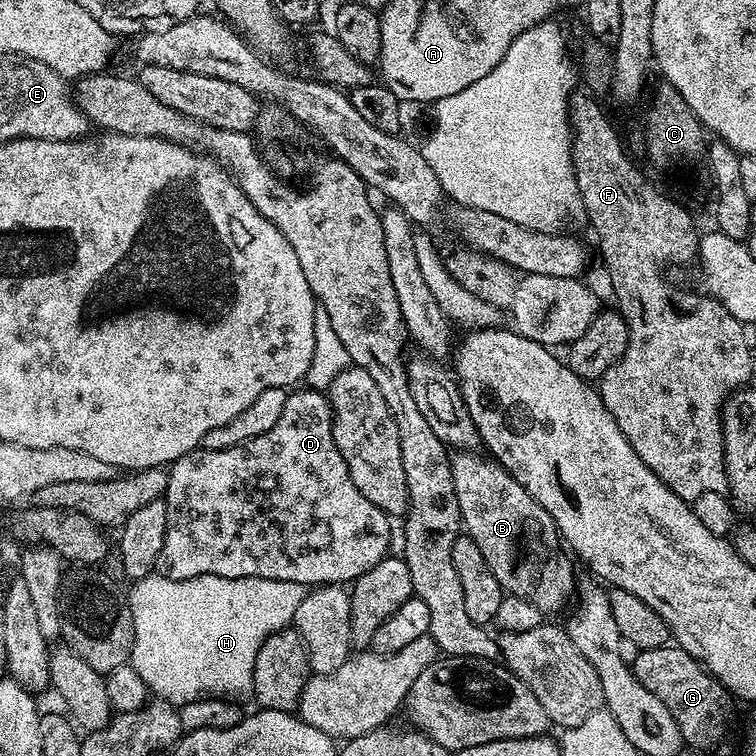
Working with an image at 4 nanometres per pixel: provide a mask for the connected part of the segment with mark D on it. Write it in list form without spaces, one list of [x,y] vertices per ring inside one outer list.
[[[320,390],[289,391],[286,398],[286,406],[278,422],[274,422],[273,428],[266,430],[266,434],[258,434],[258,438],[250,438],[250,442],[242,442],[242,446],[230,446],[230,450],[206,450],[196,448],[188,452],[182,458],[178,458],[167,469],[168,490],[166,499],[168,502],[168,525],[166,526],[166,538],[162,542],[162,554],[158,554],[156,572],[171,580],[189,580],[199,576],[221,576],[222,578],[270,578],[282,582],[298,582],[305,586],[319,586],[322,584],[351,585],[370,566],[378,566],[384,557],[389,555],[392,544],[392,524],[387,512],[374,506],[358,486],[354,486],[354,478],[350,478],[350,470],[346,466],[346,458],[338,454],[338,446],[334,442],[334,423],[332,418],[332,404],[327,395]]]

